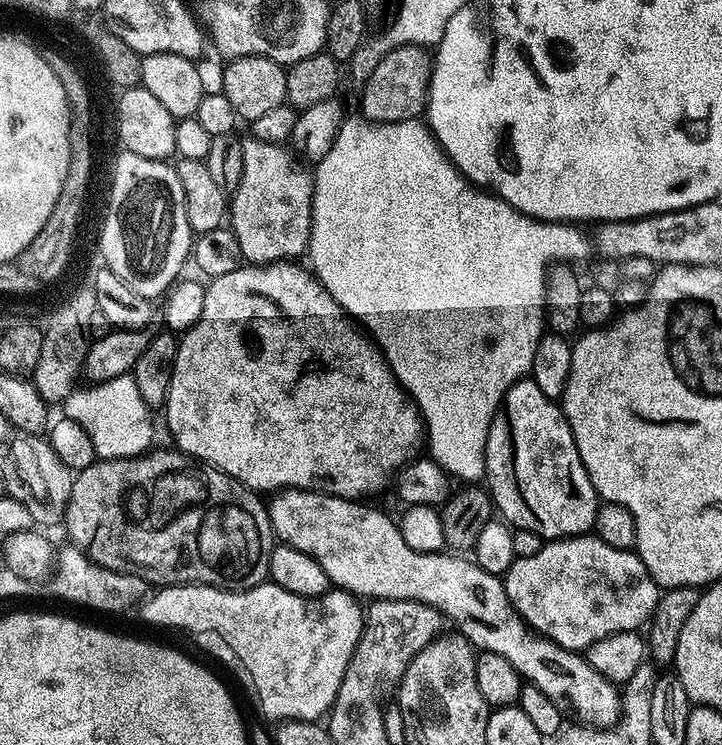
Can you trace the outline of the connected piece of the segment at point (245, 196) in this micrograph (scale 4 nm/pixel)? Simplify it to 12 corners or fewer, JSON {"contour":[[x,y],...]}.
{"contour":[[242,143],[230,227],[249,265],[305,255],[314,180]]}

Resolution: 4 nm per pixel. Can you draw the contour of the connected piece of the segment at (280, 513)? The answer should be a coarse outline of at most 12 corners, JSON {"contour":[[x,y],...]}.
{"contour":[[285,488],[275,539],[357,598],[413,600],[581,725],[621,693],[525,624],[475,559],[406,546],[367,503]]}

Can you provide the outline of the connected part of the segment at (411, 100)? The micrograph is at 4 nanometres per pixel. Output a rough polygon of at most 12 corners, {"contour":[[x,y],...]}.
{"contour":[[387,52],[360,92],[359,115],[415,120],[428,107],[434,56]]}

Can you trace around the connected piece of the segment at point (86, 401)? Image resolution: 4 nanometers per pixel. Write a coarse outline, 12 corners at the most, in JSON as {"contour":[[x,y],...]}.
{"contour":[[131,373],[75,389],[63,415],[99,459],[143,455],[154,434]]}

